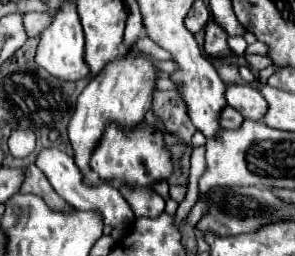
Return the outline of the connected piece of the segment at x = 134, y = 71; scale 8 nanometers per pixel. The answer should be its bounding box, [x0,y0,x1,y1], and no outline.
[68,56,156,186]

